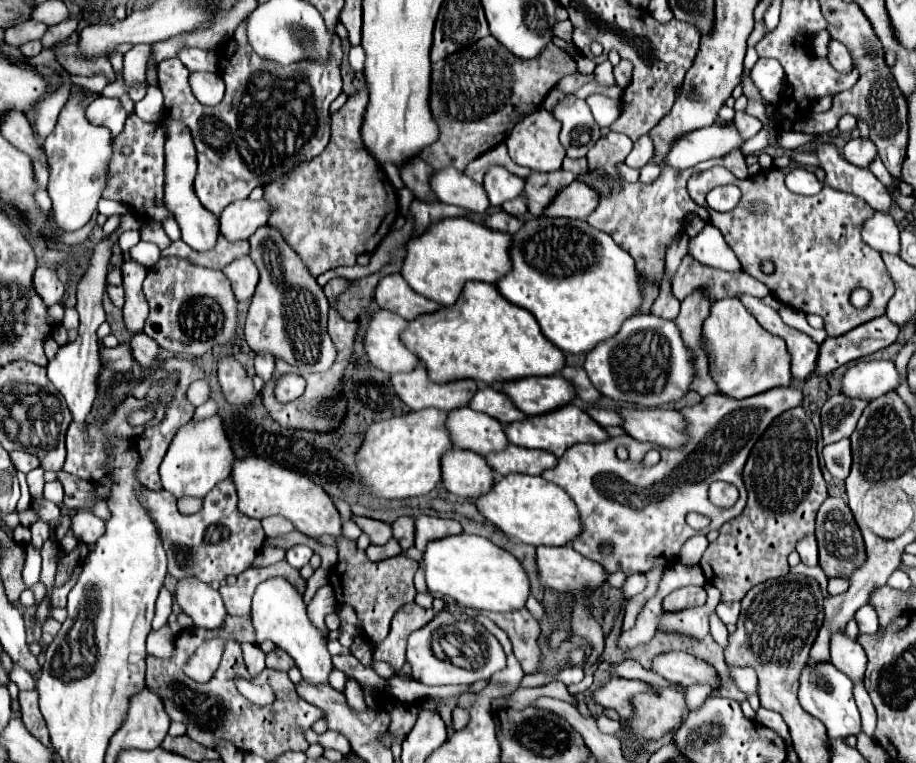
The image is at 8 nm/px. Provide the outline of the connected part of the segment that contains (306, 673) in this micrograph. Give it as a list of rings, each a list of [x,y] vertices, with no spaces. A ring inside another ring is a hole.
[[[270,577],[256,587],[252,599],[252,621],[256,627],[256,643],[270,639],[276,647],[284,649],[296,661],[306,681],[328,683],[328,673],[332,669],[332,657],[326,647],[328,639],[310,623],[304,597],[290,581],[282,577]]]

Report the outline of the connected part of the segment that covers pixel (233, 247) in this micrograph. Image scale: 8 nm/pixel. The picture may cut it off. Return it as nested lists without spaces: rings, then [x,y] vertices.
[[[216,241],[216,247],[206,251],[206,253],[194,253],[196,259],[188,259],[192,263],[210,267],[210,269],[222,269],[230,265],[234,259],[240,259],[242,255],[248,255],[248,241],[238,241],[238,243],[228,243],[228,241]]]

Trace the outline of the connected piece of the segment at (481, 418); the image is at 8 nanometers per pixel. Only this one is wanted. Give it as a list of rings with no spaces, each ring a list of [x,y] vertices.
[[[470,407],[450,411],[446,427],[458,449],[470,449],[486,457],[490,451],[502,451],[502,447],[508,447],[502,423],[490,419],[490,415],[472,411]]]

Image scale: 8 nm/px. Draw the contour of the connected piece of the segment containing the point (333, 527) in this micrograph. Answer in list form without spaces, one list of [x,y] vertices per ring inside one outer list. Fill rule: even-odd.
[[[246,457],[242,461],[236,461],[232,467],[232,479],[238,491],[238,509],[254,519],[264,519],[270,515],[282,515],[288,521],[292,521],[294,529],[308,537],[322,537],[342,535],[342,519],[338,509],[334,507],[330,495],[310,481],[308,477],[294,473],[290,469],[284,469],[280,465],[272,465],[258,457]]]

